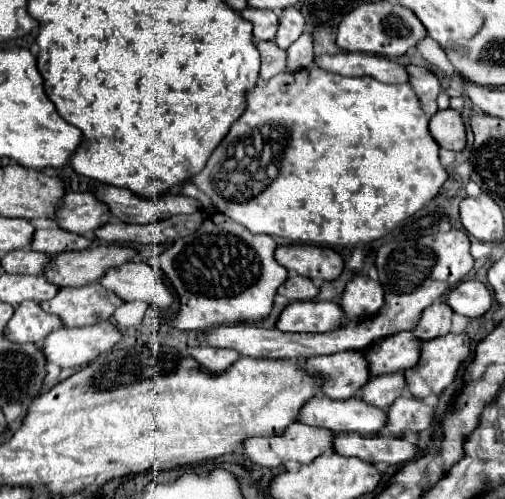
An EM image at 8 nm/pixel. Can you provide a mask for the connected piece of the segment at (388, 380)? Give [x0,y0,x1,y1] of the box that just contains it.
[361,373,405,409]

